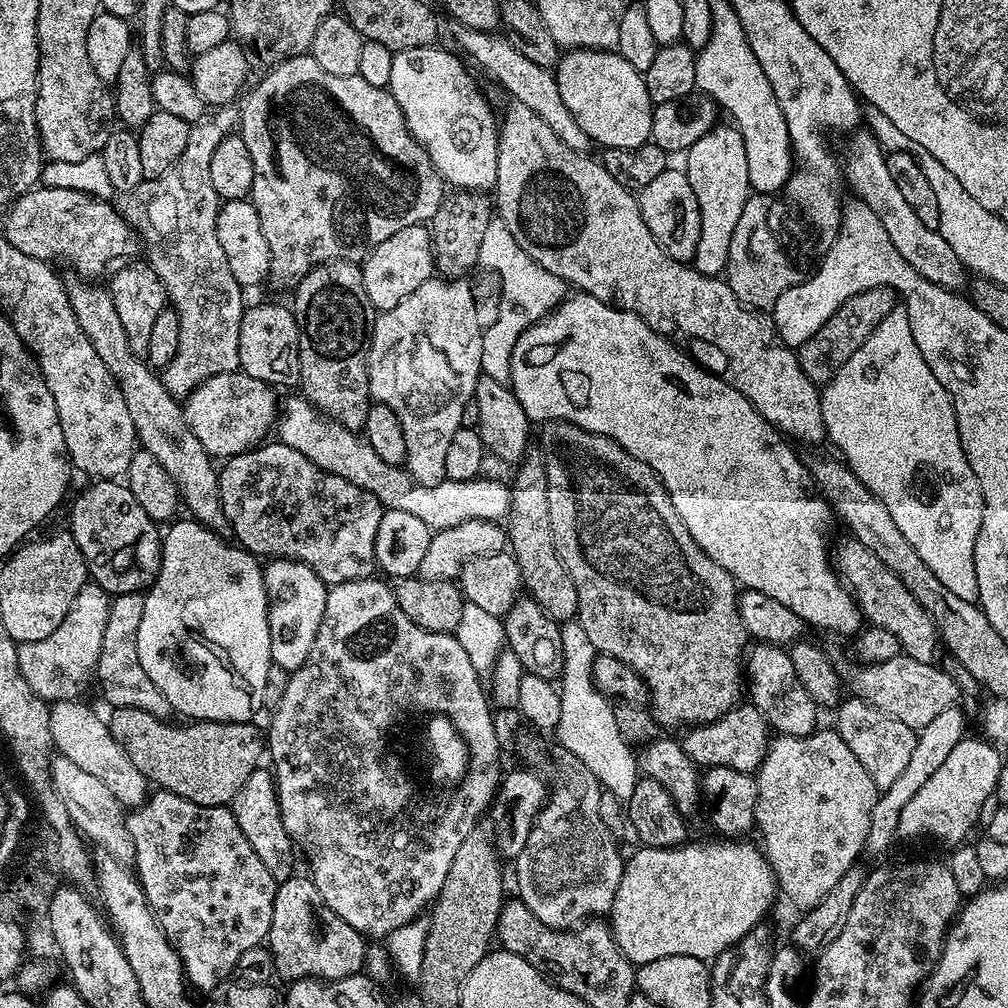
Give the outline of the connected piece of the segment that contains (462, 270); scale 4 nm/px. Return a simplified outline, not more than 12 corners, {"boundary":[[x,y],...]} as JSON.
{"boundary":[[447,195],[429,223],[435,269],[463,279],[479,263],[493,201]]}

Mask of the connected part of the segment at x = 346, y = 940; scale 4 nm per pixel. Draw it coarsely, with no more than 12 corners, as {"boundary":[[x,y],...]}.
{"boundary":[[311,878],[279,881],[266,947],[295,982],[363,973],[366,937]]}

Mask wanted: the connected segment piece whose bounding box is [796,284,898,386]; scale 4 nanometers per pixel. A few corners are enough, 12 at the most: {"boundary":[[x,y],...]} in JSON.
{"boundary":[[892,288],[852,295],[797,349],[811,381],[832,380],[896,307]]}

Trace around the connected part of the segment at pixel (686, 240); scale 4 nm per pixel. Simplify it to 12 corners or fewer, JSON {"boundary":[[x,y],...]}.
{"boundary":[[669,166],[639,189],[650,234],[676,260],[696,260],[698,198]]}

